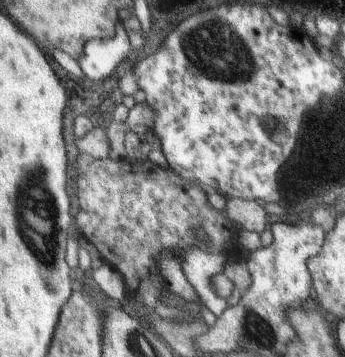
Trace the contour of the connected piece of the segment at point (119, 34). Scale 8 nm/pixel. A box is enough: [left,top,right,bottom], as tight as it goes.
[78,20,131,80]

